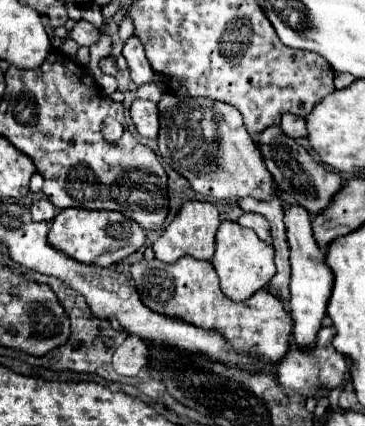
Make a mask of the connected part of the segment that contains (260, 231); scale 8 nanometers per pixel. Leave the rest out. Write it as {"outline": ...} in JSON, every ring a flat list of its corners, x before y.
{"outline":[[245,213,243,217,237,219,237,223,241,223,241,227,249,227,257,233,259,239,263,239,265,243,273,245,273,237,271,237,271,225,269,221,263,217,263,215,257,215,257,213]]}

